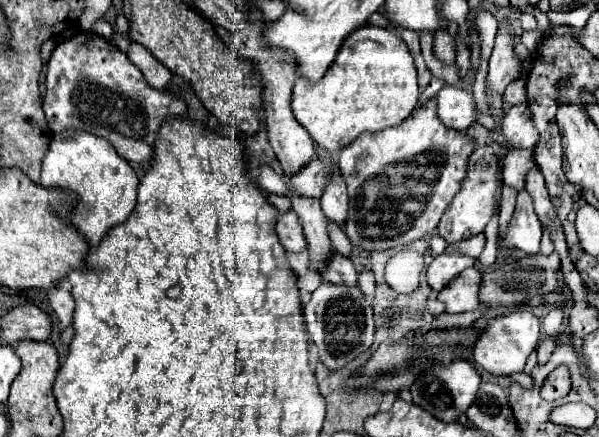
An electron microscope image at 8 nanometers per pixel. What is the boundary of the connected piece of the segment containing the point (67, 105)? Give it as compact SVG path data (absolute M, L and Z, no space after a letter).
M79 31L75 37L61 41L47 63L43 111L53 133L63 133L69 129L87 131L107 139L123 159L143 163L153 155L153 141L159 133L161 121L173 115L185 115L187 105L171 91L159 91L151 87L145 81L143 73L127 59L123 51L113 47L113 43L99 35L85 35L83 31Z

